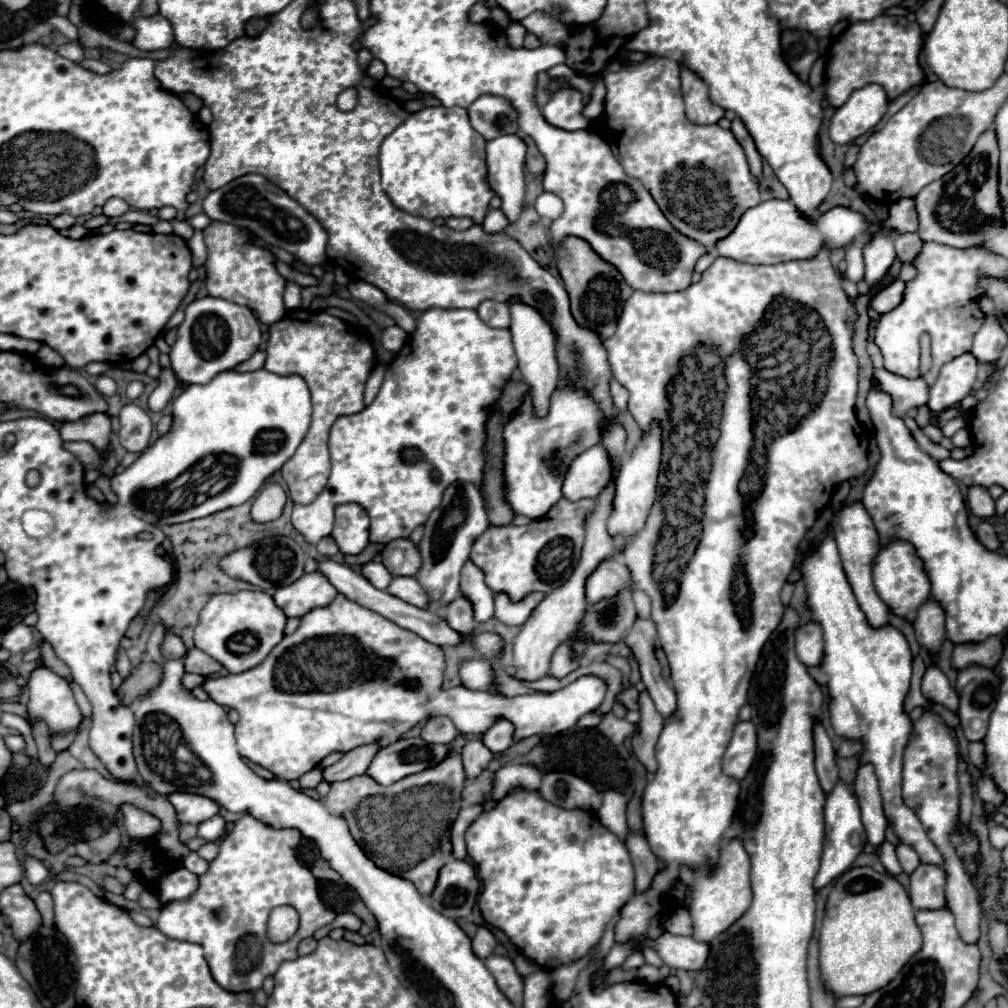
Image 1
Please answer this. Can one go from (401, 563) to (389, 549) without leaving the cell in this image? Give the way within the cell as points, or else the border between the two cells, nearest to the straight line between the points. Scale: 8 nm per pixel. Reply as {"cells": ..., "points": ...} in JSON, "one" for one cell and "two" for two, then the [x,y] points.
{"cells":"one","points":[[395,556]]}

